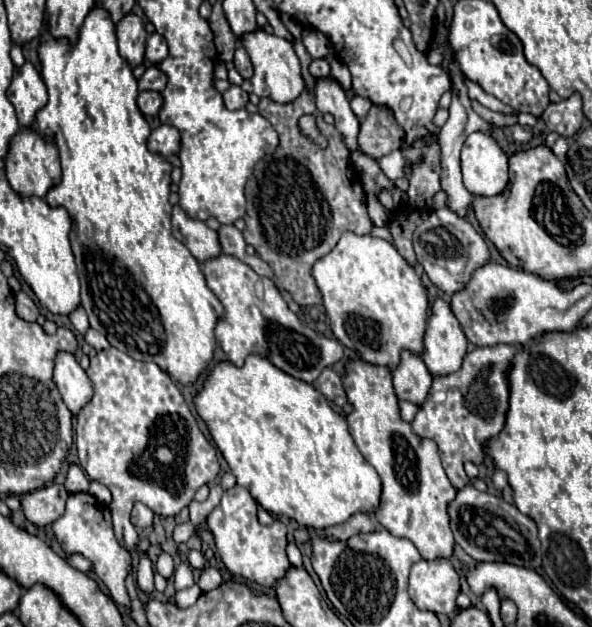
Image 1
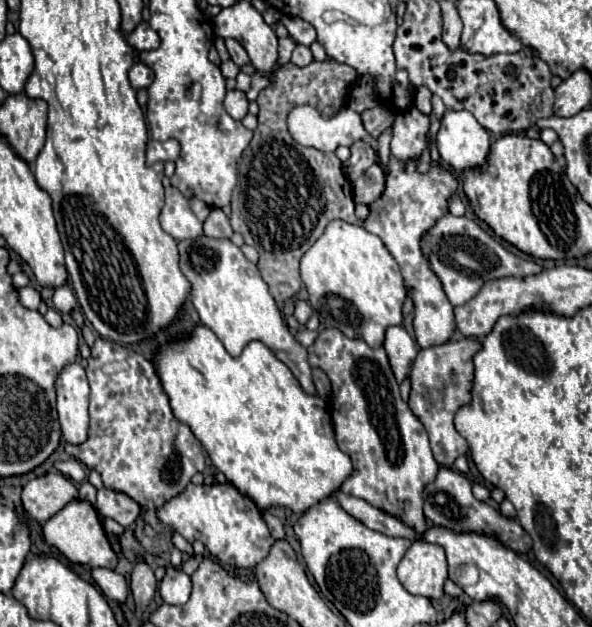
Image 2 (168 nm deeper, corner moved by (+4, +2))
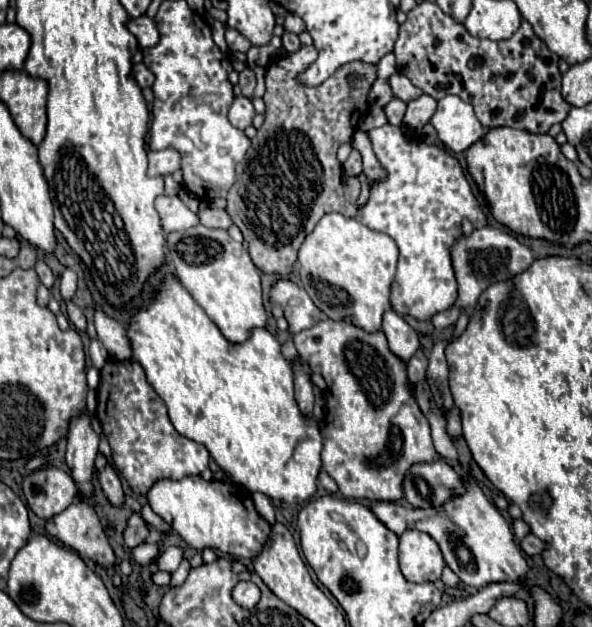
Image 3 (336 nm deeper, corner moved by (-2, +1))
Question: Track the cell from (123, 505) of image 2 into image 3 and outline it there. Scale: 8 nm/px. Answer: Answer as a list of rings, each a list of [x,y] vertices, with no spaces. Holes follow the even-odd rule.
[[[105,467],[105,471],[99,473],[99,483],[101,483],[101,489],[103,489],[107,501],[109,501],[113,507],[123,507],[123,503],[125,503],[125,493],[123,493],[121,481],[119,481],[117,473],[113,471],[113,467]]]

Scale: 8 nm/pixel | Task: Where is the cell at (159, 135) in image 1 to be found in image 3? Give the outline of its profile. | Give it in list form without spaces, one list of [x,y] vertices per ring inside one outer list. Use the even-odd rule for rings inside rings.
[[[163,149],[163,151],[149,151],[149,169],[147,175],[171,175],[181,165],[181,155],[177,149]]]

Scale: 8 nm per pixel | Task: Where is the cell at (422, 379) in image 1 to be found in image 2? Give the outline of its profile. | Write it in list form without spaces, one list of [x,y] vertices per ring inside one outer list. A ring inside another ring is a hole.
[[[389,326],[385,330],[383,346],[397,382],[405,380],[409,376],[409,368],[413,366],[413,356],[417,356],[417,344],[403,326]]]

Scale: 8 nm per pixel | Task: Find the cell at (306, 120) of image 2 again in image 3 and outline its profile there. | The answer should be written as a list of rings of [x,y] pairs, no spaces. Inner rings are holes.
[[[389,123],[369,131],[369,139],[373,143],[373,151],[379,163],[387,171],[387,181],[375,183],[371,187],[371,197],[363,209],[357,211],[357,221],[373,231],[387,233],[395,239],[401,255],[395,273],[395,281],[391,285],[391,303],[397,313],[409,313],[417,321],[431,323],[431,317],[447,311],[457,301],[457,283],[451,267],[451,245],[461,237],[461,221],[469,217],[473,227],[485,225],[485,215],[477,199],[473,197],[471,185],[459,165],[459,161],[449,155],[445,149],[437,145],[427,145],[423,139],[405,131],[403,127],[391,127]]]

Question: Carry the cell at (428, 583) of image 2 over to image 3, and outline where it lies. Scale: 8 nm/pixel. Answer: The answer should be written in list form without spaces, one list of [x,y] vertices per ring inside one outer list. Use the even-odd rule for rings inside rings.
[[[409,529],[399,537],[399,565],[411,583],[435,583],[441,579],[445,561],[439,545],[427,533]]]

